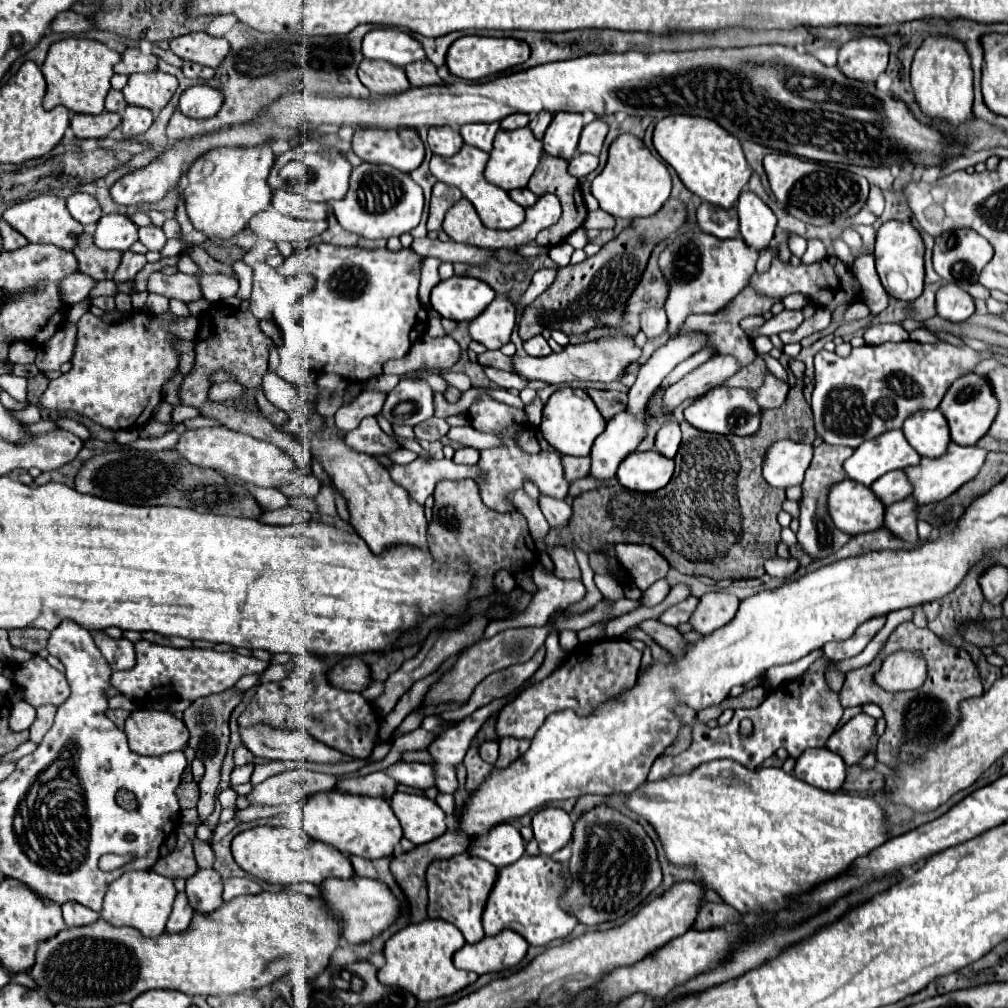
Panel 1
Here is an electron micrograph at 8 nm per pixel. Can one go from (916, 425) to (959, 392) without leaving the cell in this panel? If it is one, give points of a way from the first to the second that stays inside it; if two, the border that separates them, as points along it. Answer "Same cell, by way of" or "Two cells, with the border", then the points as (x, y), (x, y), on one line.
Two cells, with the border (939, 408), (939, 410), (944, 414), (944, 417), (946, 417), (947, 419), (949, 430), (951, 433), (951, 442)

